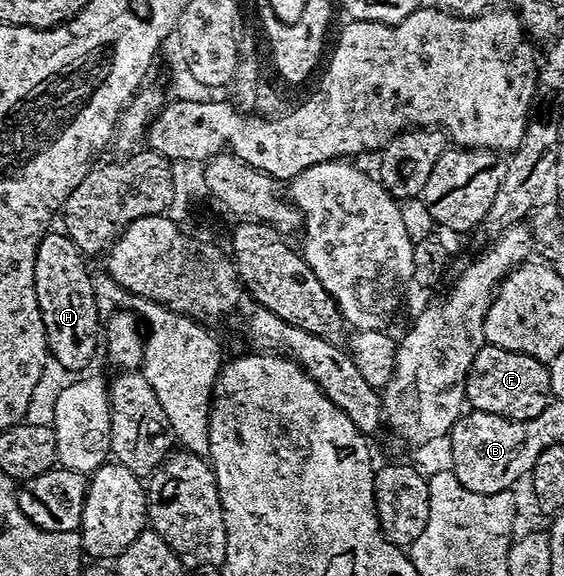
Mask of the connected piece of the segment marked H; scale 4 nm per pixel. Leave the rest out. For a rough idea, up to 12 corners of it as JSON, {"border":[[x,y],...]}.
{"border":[[42,237],[34,289],[48,354],[72,373],[96,355],[102,316],[84,252]]}

